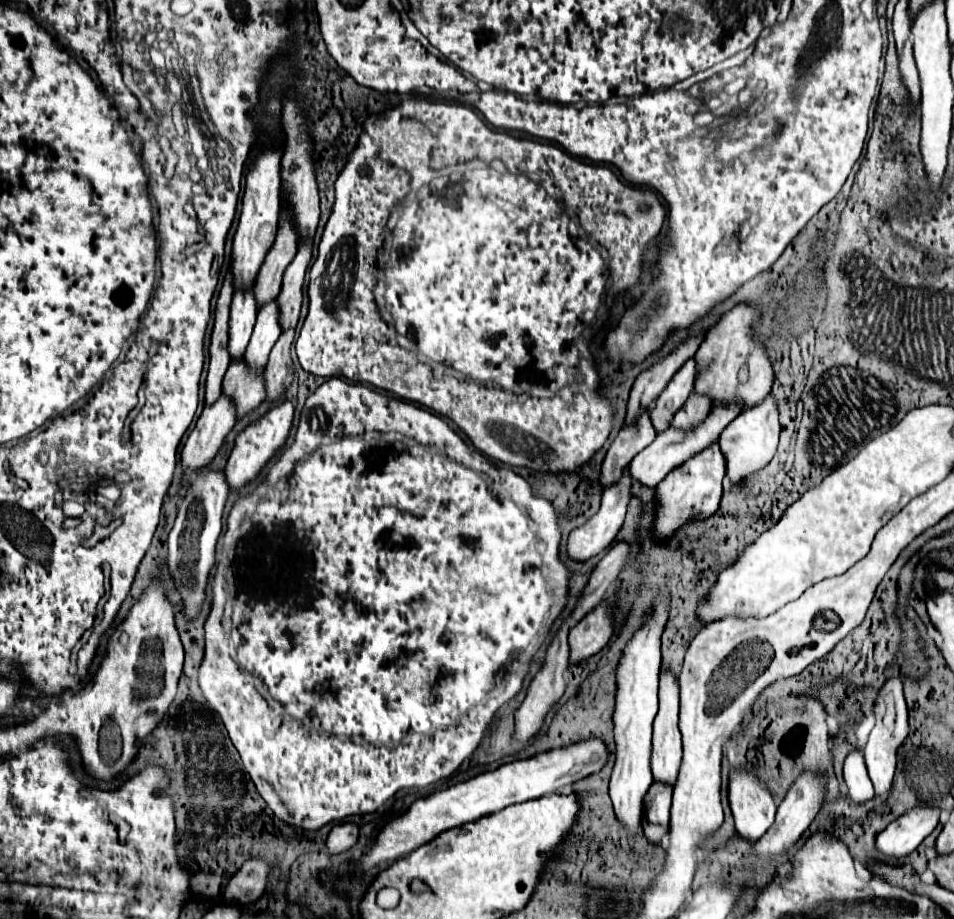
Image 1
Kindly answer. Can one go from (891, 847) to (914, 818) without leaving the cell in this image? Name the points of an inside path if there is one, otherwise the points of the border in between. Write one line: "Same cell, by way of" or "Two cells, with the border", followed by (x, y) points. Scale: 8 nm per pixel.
Same cell, by way of (907, 834)

